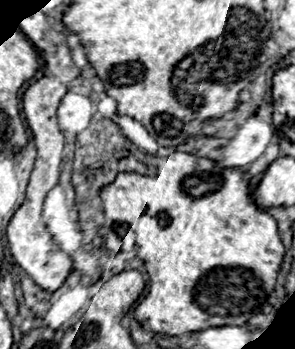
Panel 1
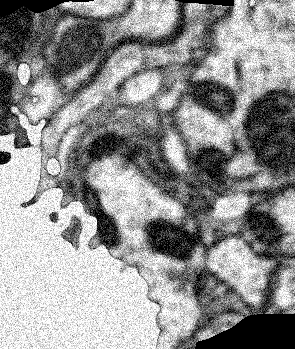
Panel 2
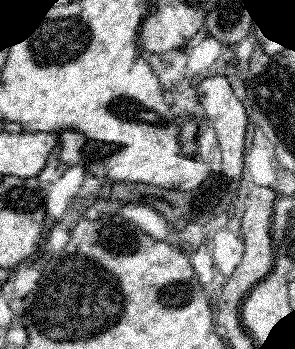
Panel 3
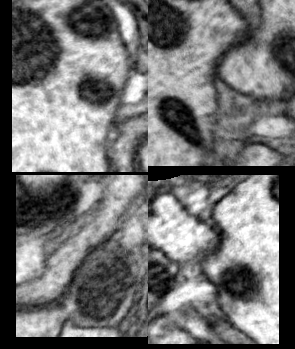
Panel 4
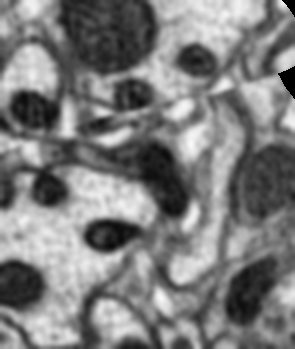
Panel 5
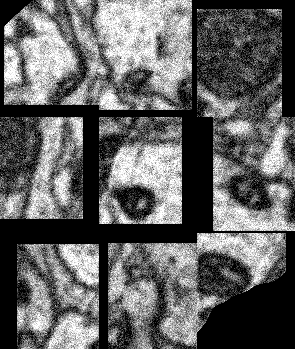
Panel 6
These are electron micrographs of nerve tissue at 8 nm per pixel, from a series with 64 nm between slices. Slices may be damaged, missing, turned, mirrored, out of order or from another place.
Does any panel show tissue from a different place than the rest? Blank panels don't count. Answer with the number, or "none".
none

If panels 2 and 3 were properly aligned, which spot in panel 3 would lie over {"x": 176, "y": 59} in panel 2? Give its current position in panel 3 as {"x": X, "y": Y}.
{"x": 228, "y": 294}

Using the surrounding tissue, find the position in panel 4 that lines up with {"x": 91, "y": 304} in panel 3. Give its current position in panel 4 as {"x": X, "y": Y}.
{"x": 24, "y": 59}

